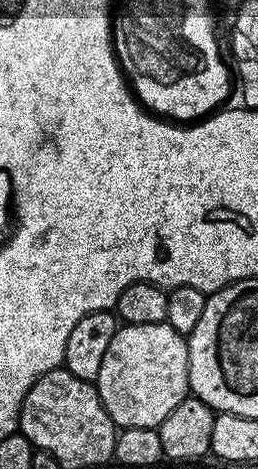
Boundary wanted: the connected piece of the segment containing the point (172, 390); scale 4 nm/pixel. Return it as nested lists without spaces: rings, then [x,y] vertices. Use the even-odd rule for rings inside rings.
[[[124,324],[117,327],[95,381],[104,408],[117,429],[154,428],[189,395],[188,342],[169,324],[138,326]]]

